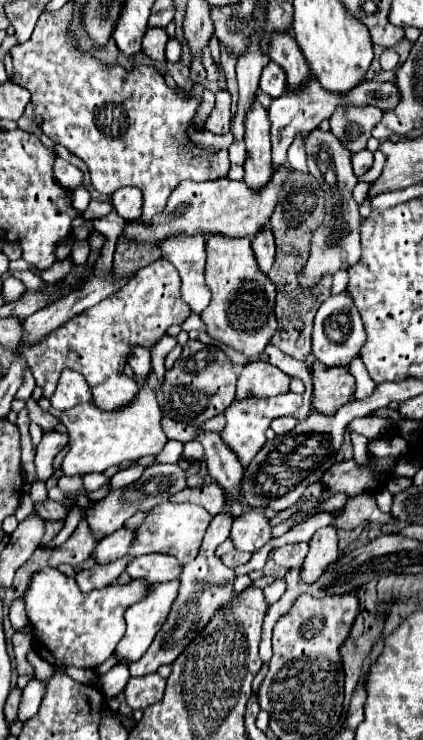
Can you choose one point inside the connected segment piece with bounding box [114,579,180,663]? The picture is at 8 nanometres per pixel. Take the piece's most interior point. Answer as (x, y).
(143, 620)

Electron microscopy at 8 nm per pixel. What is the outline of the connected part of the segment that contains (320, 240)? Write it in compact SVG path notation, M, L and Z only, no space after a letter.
M314 129L306 137L306 155L308 155L308 169L310 173L322 181L324 193L324 207L326 207L326 219L324 223L314 231L312 243L310 243L310 257L306 267L300 271L298 281L300 289L308 291L320 283L324 275L334 275L340 269L352 267L352 263L358 263L360 259L360 215L358 205L352 199L352 189L356 187L358 179L352 173L350 165L350 153L346 147L340 145L340 141L328 131Z

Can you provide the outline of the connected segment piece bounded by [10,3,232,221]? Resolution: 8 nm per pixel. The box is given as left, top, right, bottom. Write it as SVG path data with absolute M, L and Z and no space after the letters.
M66 3L60 11L40 15L32 37L10 51L14 63L14 75L10 81L30 91L32 101L28 105L28 115L32 119L36 119L36 115L44 119L42 125L38 125L42 133L46 133L54 143L64 145L72 155L86 163L92 187L98 193L109 196L121 187L138 187L144 195L142 219L150 221L154 213L160 213L166 207L176 183L186 179L204 182L226 177L230 169L228 147L232 145L232 135L210 135L192 123L200 97L176 95L170 87L166 87L164 77L150 65L124 71L118 65L102 65L90 55L82 55L70 45L68 37L72 11L72 3Z

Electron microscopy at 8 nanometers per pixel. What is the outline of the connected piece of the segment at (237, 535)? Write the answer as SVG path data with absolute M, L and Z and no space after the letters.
M246 507L246 513L234 521L230 539L234 543L234 549L254 553L262 545L266 545L270 537L270 525L268 519L262 515L262 509Z

